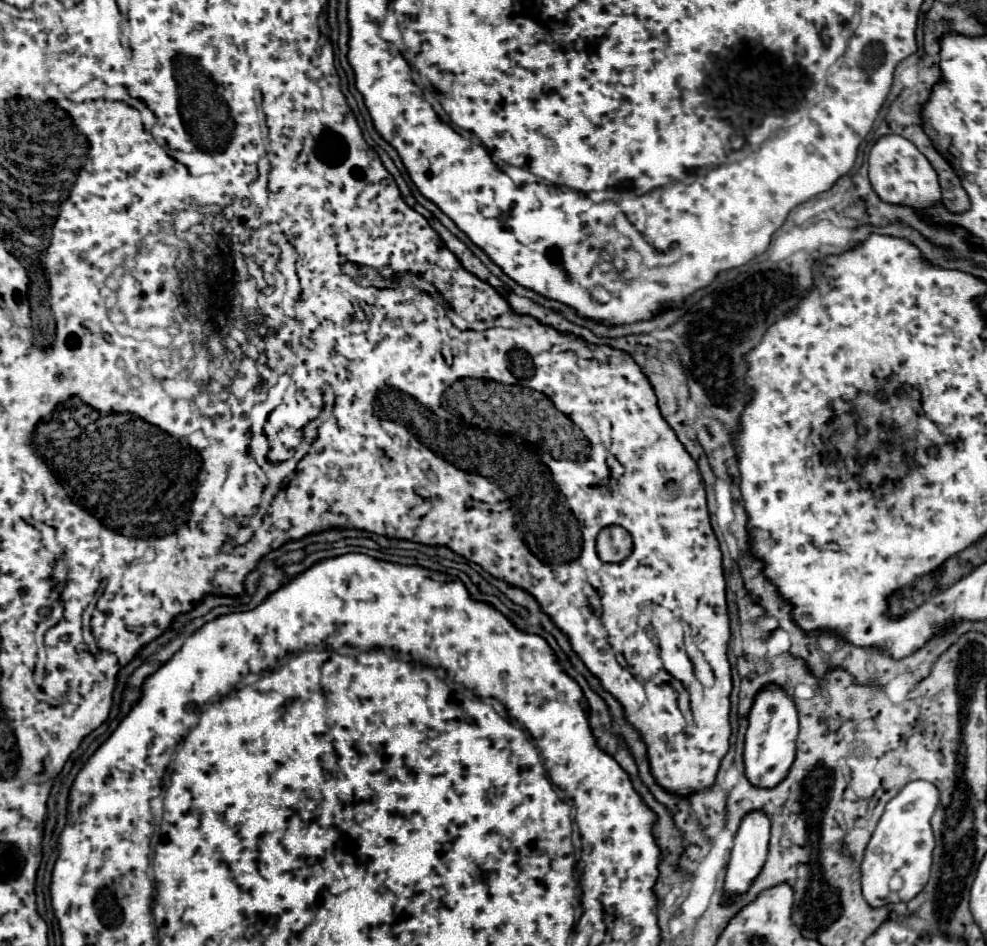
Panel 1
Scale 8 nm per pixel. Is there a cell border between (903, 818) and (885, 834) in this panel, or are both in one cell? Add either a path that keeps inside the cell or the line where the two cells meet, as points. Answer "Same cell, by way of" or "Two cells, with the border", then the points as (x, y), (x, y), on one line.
Same cell, by way of (896, 830)

